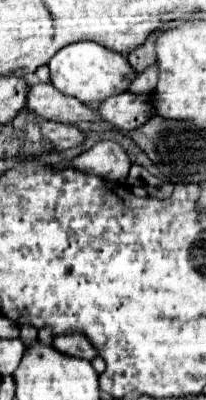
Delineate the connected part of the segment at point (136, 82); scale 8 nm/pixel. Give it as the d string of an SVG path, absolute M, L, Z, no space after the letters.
M151 65L151 67L147 67L145 71L137 73L135 77L137 77L137 79L133 79L133 81L131 81L129 91L131 91L131 93L135 93L135 95L151 93L151 91L153 91L153 87L157 85L157 67L155 67L155 65Z

